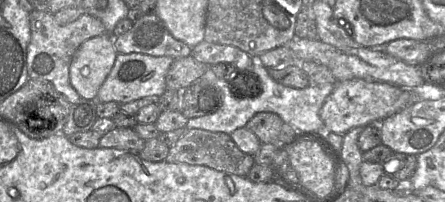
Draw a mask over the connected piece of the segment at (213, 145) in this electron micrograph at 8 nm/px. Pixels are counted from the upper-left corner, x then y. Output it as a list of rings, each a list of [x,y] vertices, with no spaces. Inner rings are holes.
[[[189,129],[169,148],[167,162],[202,165],[224,173],[246,176],[254,157],[242,152],[224,132]]]

